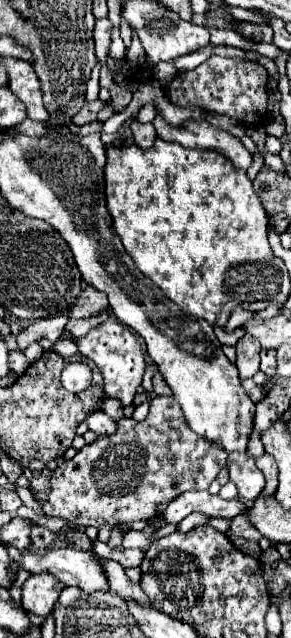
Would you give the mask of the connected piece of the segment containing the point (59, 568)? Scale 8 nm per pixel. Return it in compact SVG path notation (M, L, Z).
M30 548L22 552L20 566L24 566L30 574L50 572L66 586L78 586L84 592L106 592L108 578L104 576L104 568L100 568L100 560L94 558L94 550L42 550L32 554Z

